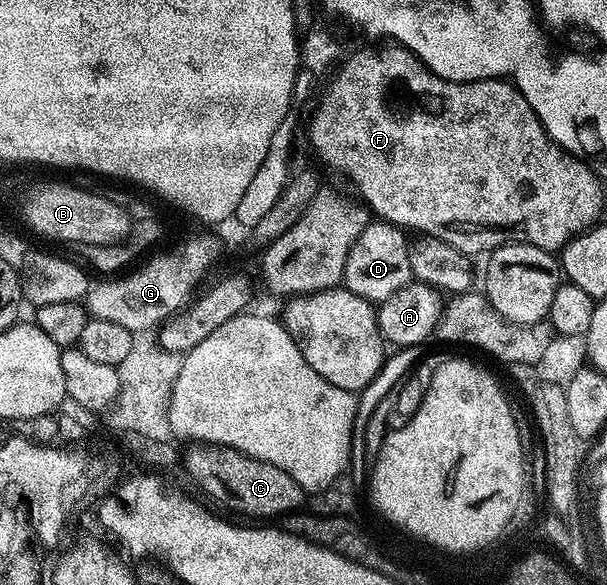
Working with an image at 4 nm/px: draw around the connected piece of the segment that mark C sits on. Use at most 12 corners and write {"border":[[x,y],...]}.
{"border":[[219,444],[191,447],[190,475],[246,516],[303,507],[284,470]]}

